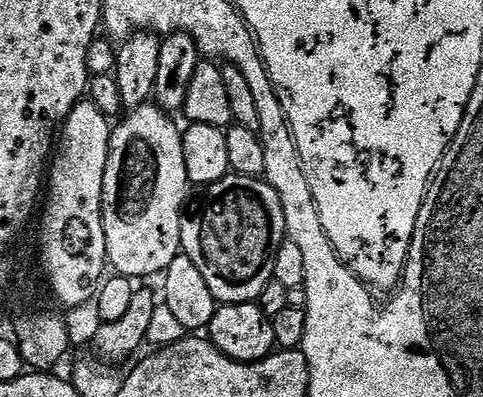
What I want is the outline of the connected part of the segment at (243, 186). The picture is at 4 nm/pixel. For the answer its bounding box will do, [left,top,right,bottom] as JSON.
[182,173,287,305]

